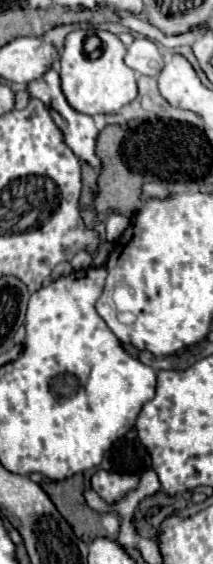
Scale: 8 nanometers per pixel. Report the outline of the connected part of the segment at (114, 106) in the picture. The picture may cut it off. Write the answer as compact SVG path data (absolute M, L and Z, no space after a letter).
M74 30L66 36L64 40L64 50L60 58L60 84L62 92L68 100L68 104L82 114L100 114L100 112L118 112L124 104L132 102L138 94L136 88L136 74L130 70L124 62L126 58L126 46L122 40L106 30L96 30L94 32L100 38L100 56L90 58L84 52L84 42L86 42L86 30Z

